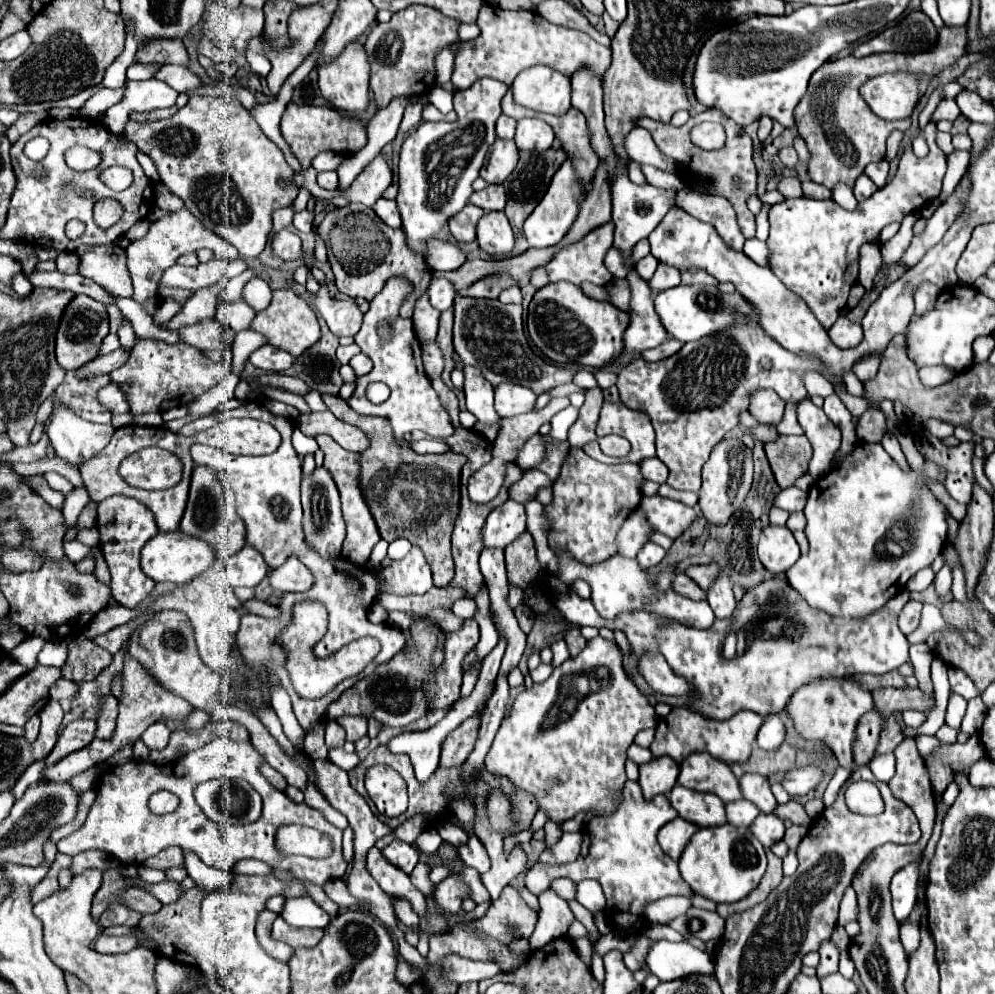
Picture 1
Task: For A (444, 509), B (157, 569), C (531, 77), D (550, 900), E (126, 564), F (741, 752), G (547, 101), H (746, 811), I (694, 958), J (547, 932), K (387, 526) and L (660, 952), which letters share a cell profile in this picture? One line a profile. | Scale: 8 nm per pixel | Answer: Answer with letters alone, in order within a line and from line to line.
A K
B
C G
D J
E
F
H
I L

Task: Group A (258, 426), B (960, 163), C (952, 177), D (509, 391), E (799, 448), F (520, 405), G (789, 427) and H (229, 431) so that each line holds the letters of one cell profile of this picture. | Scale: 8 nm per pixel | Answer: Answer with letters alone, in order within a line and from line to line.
A H
B C
D F
E
G

